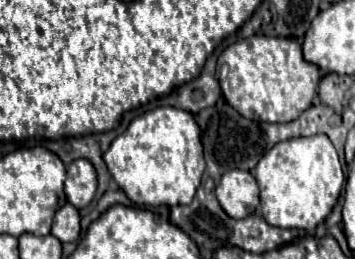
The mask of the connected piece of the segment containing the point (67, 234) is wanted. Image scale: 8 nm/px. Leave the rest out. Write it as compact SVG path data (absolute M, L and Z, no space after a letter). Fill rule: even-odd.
M65 203L53 217L51 235L55 235L61 243L67 243L67 241L77 241L79 233L81 233L79 211L71 207L71 203Z

